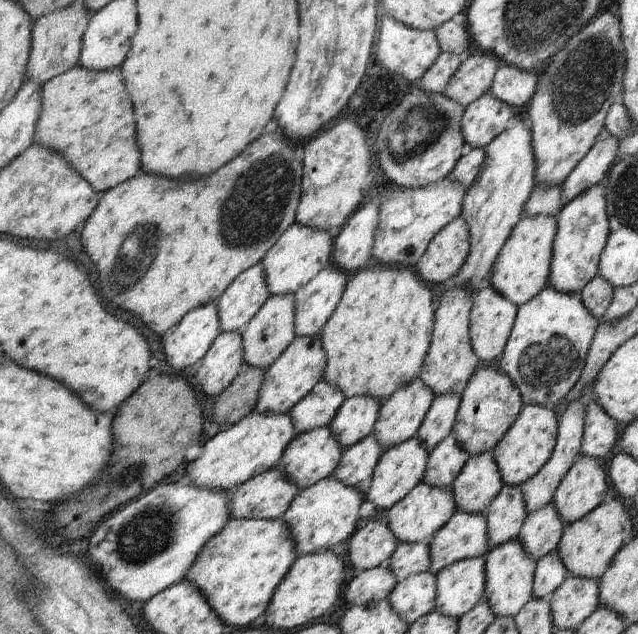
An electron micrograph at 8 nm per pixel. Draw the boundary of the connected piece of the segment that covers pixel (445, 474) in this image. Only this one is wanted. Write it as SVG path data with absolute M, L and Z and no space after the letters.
M452 432L429 453L424 483L435 488L452 487L469 457L469 453L461 448Z

